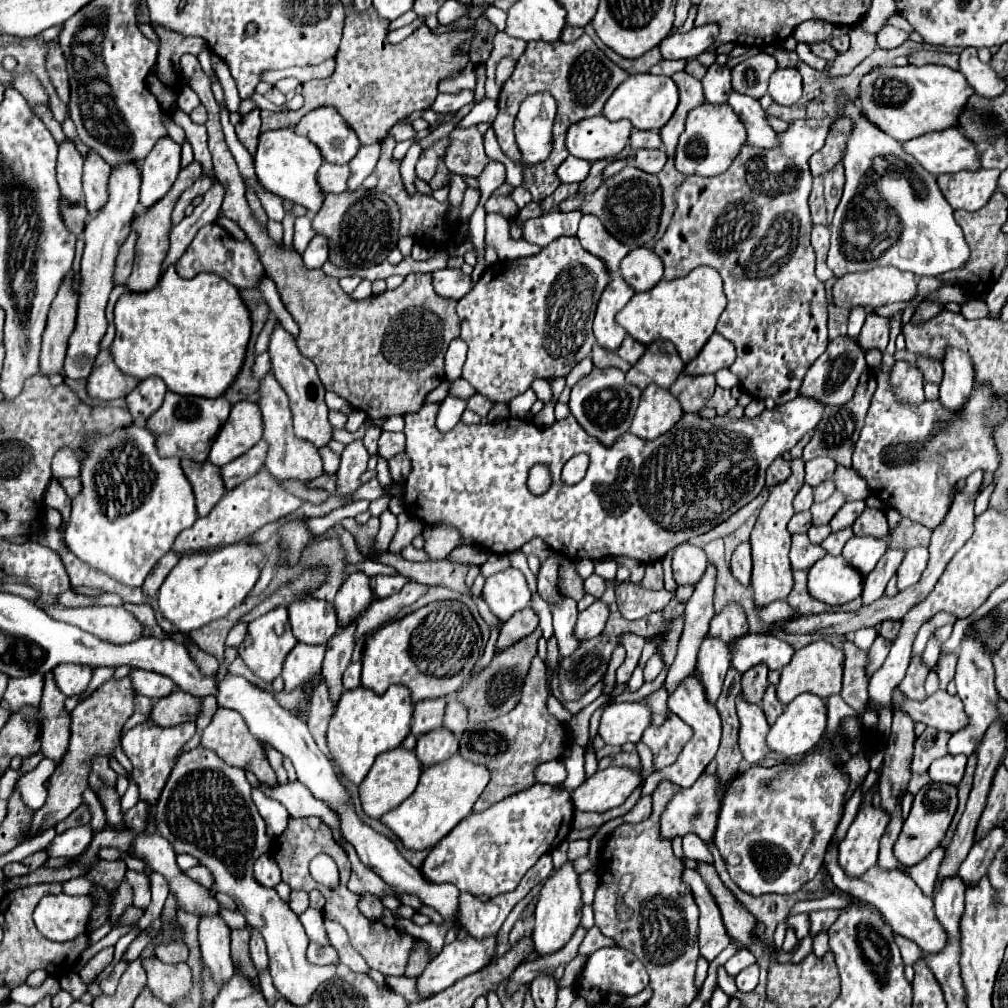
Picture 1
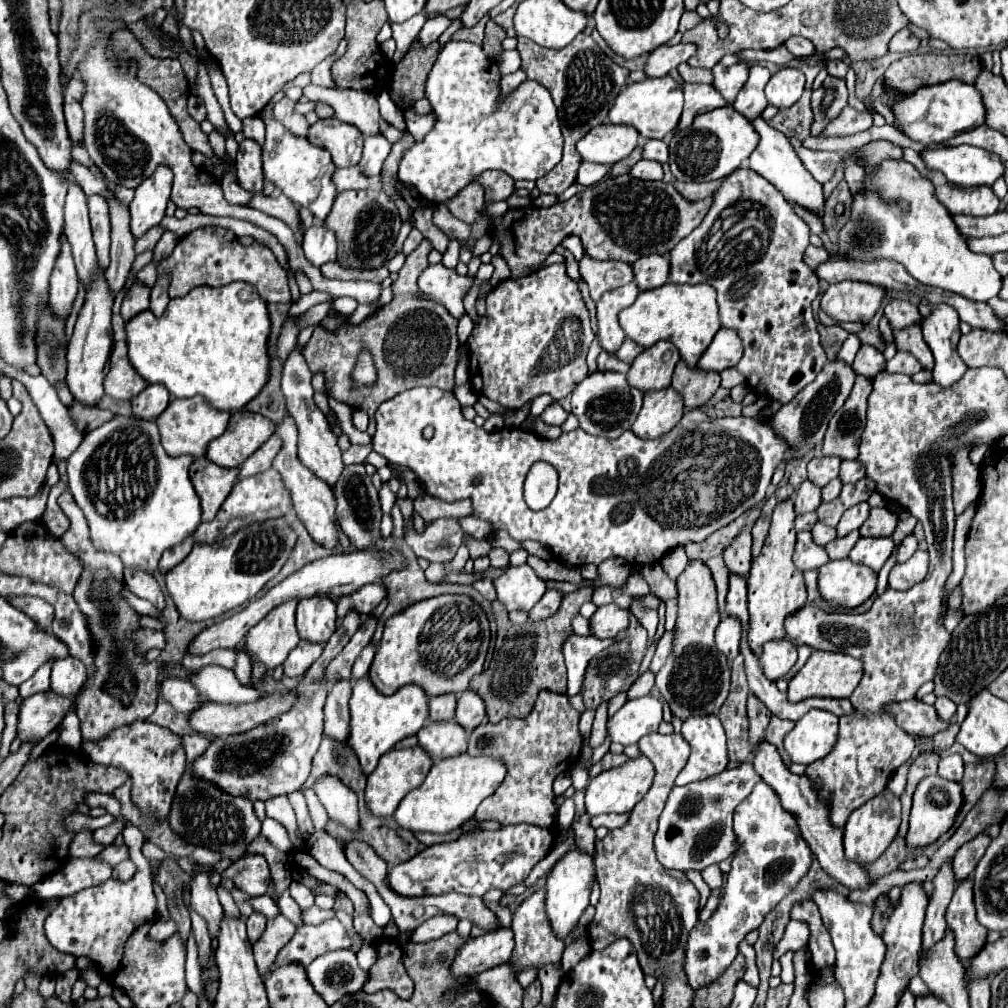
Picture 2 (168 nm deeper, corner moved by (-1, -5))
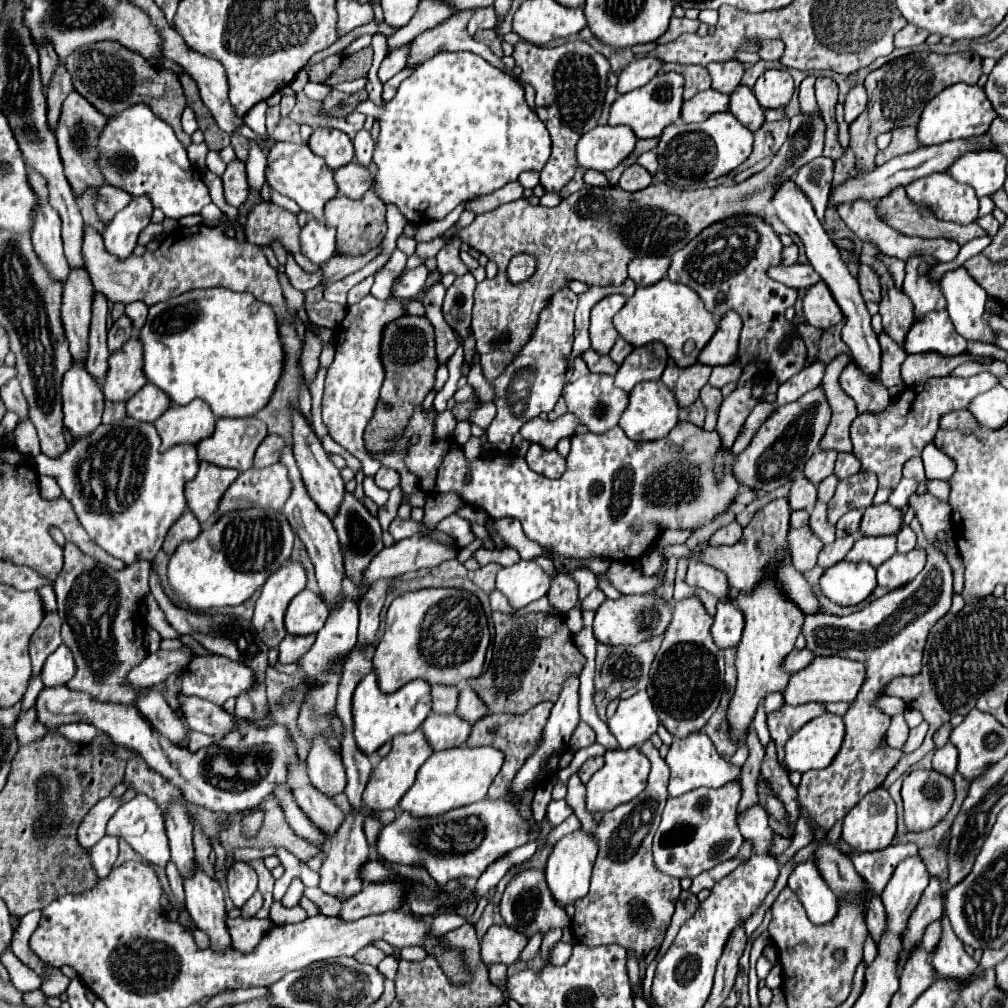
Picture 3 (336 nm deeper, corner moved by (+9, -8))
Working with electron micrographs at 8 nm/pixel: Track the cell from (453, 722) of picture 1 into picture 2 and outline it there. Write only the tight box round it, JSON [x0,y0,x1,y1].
[454,690,484,730]

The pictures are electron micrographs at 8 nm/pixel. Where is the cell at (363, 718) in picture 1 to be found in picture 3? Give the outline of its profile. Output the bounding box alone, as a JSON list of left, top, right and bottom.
[354,673,432,755]

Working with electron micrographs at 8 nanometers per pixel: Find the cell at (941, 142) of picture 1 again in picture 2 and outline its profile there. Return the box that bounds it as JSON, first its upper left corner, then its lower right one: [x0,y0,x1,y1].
[922,144,1004,186]

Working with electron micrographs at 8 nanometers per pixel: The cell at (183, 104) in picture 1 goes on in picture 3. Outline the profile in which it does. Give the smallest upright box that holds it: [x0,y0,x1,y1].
[182,107,198,135]

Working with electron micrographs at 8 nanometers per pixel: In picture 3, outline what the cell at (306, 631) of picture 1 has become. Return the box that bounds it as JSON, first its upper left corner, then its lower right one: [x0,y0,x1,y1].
[284,589,330,635]

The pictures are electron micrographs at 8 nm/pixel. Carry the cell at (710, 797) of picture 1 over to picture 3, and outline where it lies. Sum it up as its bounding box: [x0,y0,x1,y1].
[654,783,744,879]

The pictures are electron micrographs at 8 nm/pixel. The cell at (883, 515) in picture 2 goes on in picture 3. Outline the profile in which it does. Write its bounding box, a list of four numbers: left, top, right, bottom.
[860,503,902,535]

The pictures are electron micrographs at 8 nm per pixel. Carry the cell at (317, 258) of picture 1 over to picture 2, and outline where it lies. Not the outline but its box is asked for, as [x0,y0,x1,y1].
[302,224,336,268]

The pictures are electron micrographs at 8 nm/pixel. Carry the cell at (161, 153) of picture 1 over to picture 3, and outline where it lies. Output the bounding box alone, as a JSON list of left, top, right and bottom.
[102,197,152,259]

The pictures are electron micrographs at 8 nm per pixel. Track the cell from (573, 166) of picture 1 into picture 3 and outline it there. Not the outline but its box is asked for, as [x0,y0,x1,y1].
[584,171,608,187]

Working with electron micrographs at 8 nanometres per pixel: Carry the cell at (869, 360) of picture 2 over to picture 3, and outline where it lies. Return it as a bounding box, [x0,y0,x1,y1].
[840,363,890,415]

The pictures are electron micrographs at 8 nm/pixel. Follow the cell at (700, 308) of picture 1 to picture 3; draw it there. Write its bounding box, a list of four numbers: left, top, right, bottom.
[614,277,718,367]

